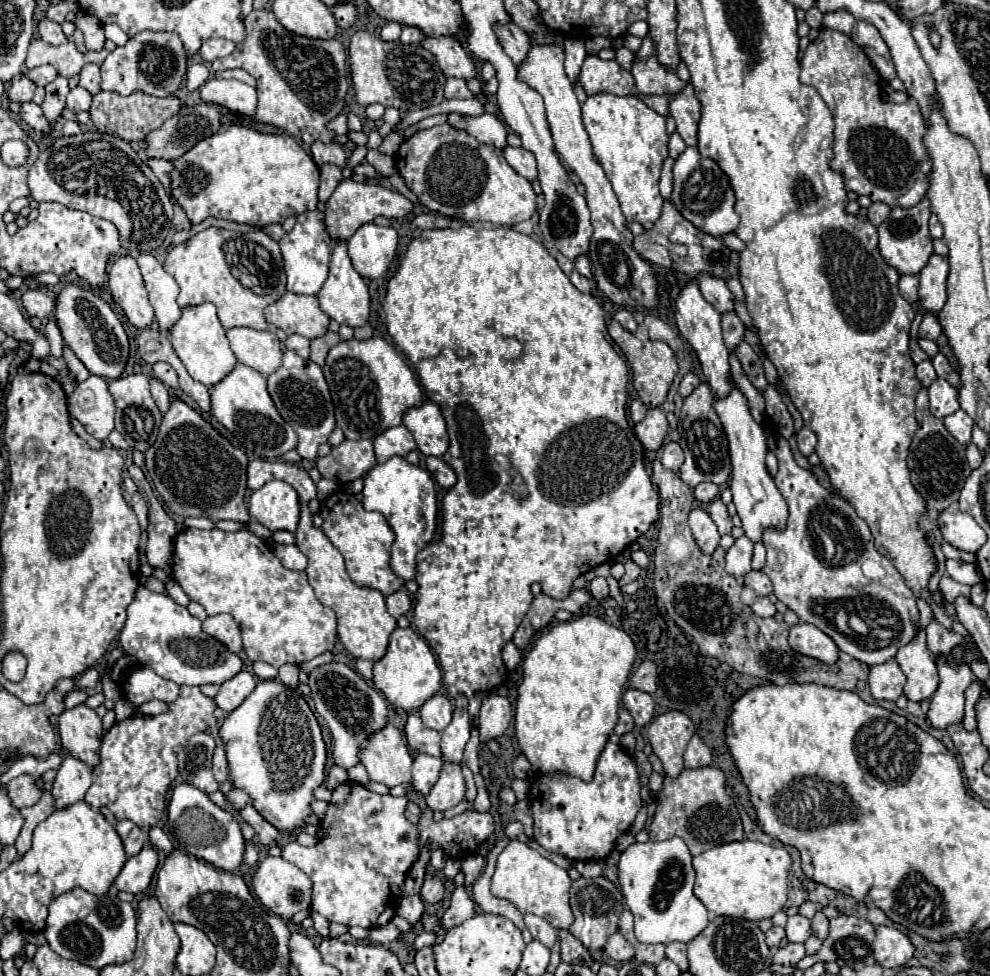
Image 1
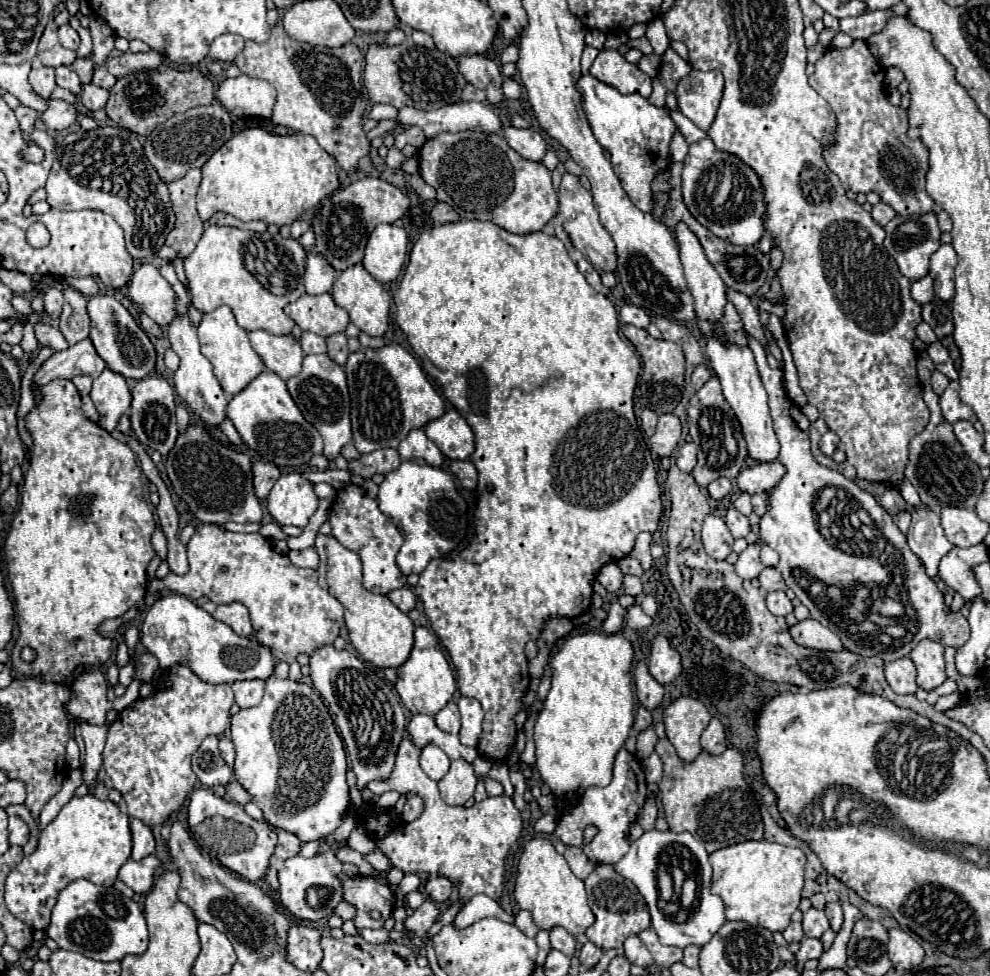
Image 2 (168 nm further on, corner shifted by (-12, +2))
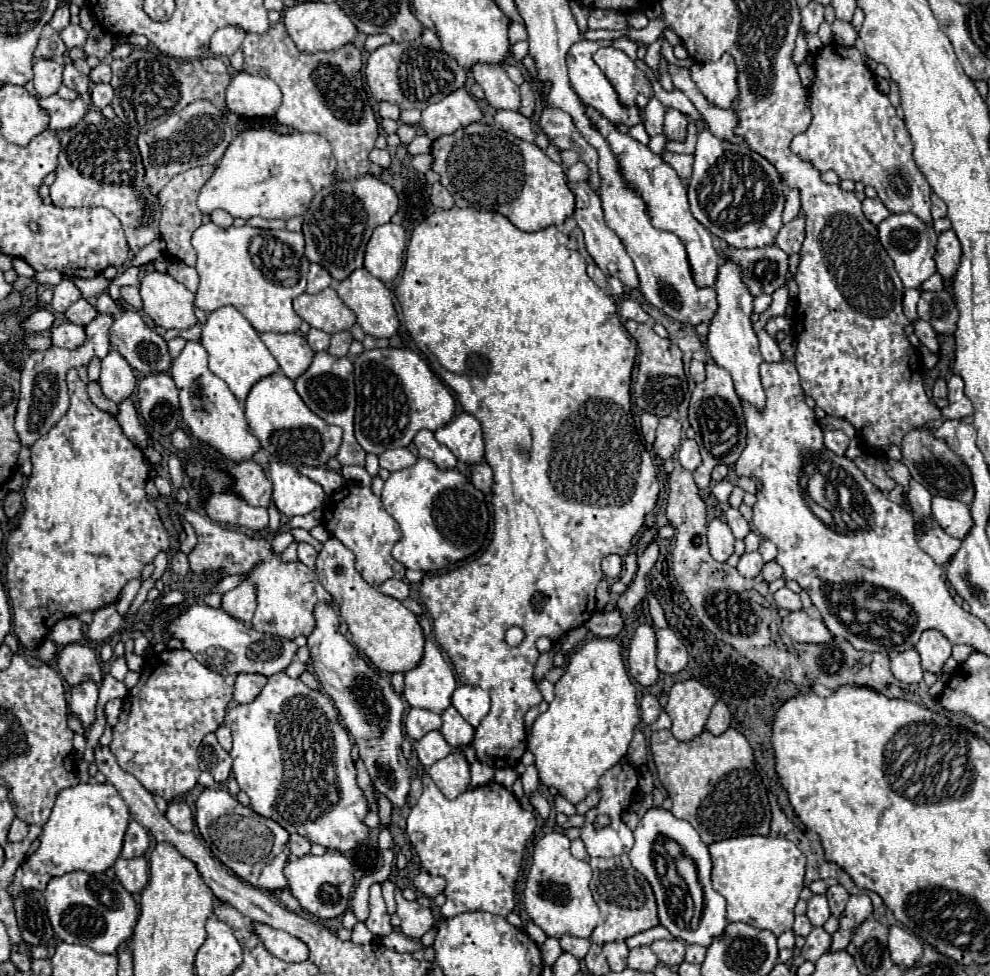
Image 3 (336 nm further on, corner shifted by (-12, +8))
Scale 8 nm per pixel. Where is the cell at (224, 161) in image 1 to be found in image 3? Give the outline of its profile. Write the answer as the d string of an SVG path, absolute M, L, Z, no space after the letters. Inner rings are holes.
M251 128L233 138L213 176L201 188L197 206L203 214L223 208L233 218L249 220L251 216L261 216L289 220L305 214L313 196L335 182L335 166L331 146L319 134L277 134L267 128Z

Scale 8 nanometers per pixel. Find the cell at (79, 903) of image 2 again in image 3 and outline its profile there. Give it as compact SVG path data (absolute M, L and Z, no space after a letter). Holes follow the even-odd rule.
M71 872L53 878L43 894L51 926L67 944L81 944L101 954L115 954L121 944L133 938L139 910L133 896L115 878L107 878L105 874Z

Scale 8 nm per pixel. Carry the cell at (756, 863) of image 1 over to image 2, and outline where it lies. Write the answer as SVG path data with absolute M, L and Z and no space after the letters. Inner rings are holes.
M747 840L709 854L709 862L713 866L711 892L723 898L727 920L743 920L771 932L783 932L789 926L803 890L805 854L799 848L767 840Z

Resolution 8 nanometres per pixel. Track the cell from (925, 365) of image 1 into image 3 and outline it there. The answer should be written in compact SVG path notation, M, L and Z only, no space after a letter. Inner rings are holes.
M939 378L939 380L935 382L935 386L933 386L933 402L935 402L939 408L943 408L943 406L947 404L947 384L945 384L943 378Z

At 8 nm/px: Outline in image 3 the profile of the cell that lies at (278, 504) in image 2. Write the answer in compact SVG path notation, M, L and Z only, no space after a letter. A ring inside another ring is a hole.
M271 462L269 478L273 482L273 500L287 518L305 516L325 502L325 492L319 484L303 476L289 464Z

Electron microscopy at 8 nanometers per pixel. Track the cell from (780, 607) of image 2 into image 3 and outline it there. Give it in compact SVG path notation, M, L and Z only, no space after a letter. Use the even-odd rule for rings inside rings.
M787 586L781 588L781 590L777 590L777 592L773 594L773 598L775 598L777 608L785 608L785 610L799 610L799 608L801 608L799 594L791 592Z

